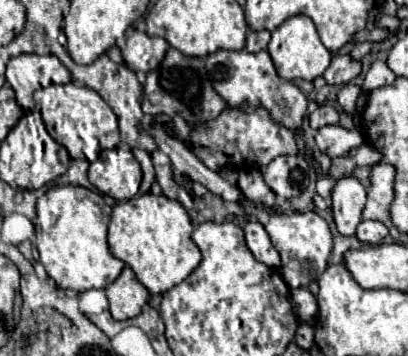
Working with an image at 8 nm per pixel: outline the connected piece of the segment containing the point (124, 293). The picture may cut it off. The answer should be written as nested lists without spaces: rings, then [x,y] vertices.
[[[124,267],[120,277],[106,287],[106,297],[110,301],[110,313],[114,319],[132,319],[148,303],[148,289],[136,279],[130,267]]]

